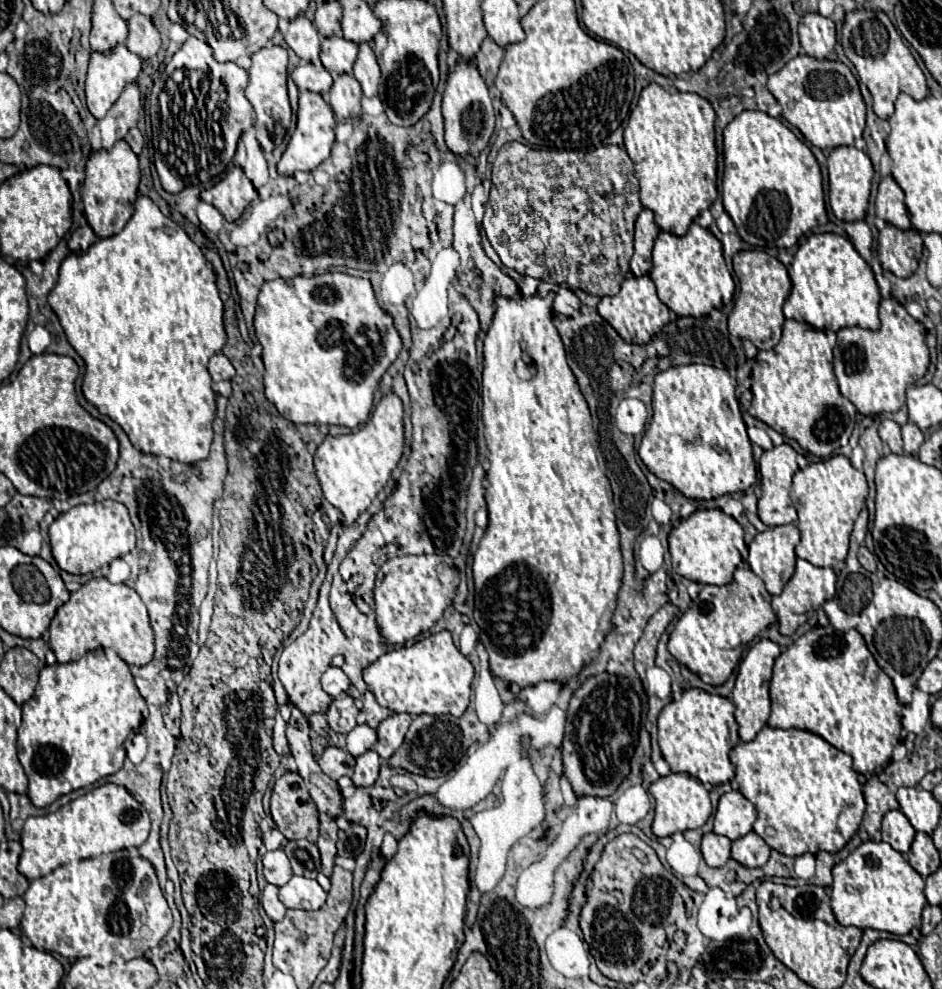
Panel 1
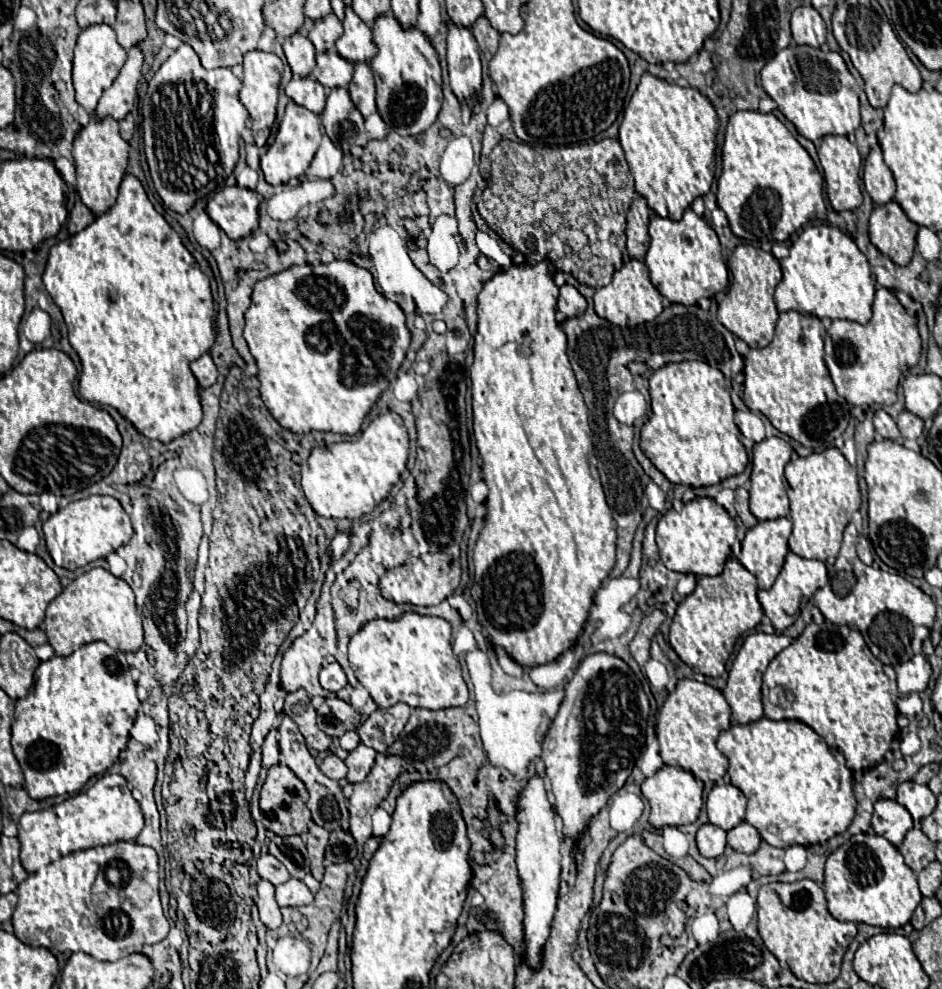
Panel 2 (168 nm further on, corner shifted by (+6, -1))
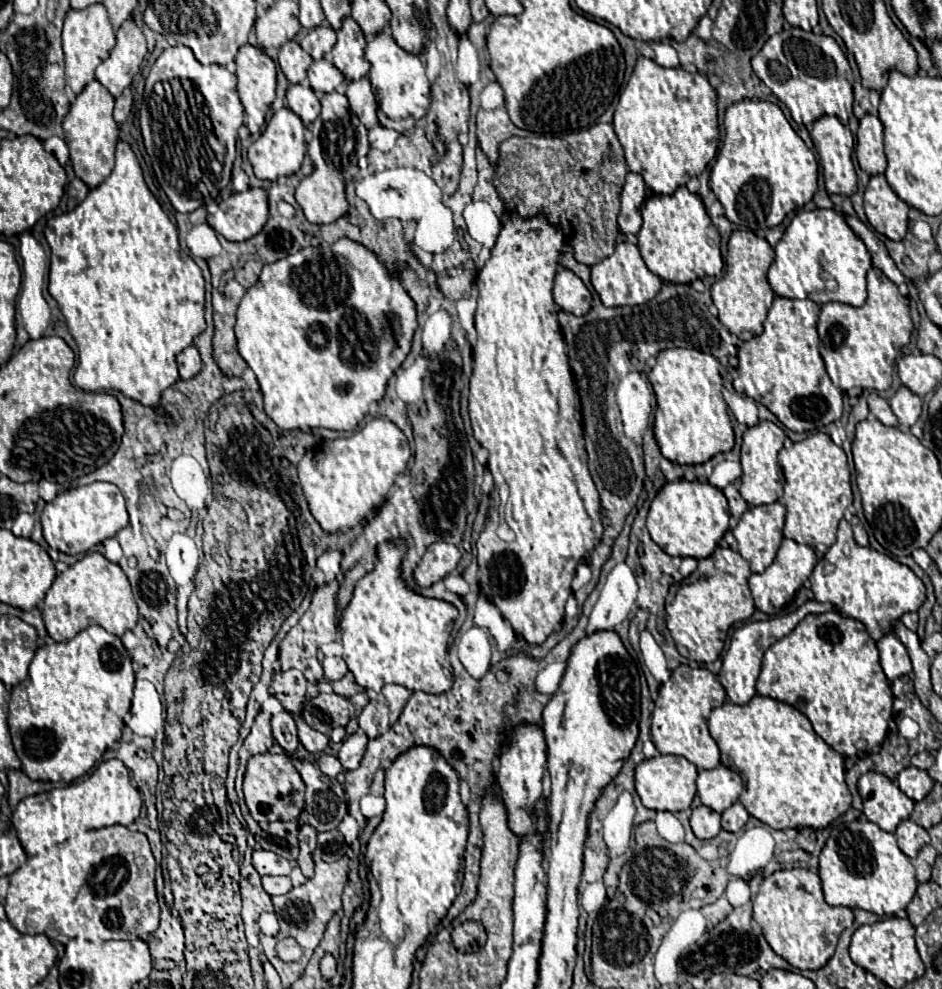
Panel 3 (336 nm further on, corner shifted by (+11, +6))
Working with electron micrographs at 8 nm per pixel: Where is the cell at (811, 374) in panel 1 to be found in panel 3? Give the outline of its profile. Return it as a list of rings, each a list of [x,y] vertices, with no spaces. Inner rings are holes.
[[[775,297],[763,323],[763,333],[745,341],[737,351],[738,377],[733,381],[734,389],[763,403],[795,433],[815,433],[837,421],[843,411],[841,389],[829,381],[819,355],[817,313],[815,301]]]

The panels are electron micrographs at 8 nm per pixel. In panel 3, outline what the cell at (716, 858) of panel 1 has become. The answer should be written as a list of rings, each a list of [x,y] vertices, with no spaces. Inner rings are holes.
[[[699,805],[693,809],[691,815],[691,829],[699,839],[713,839],[721,831],[721,815],[715,813],[713,809]]]

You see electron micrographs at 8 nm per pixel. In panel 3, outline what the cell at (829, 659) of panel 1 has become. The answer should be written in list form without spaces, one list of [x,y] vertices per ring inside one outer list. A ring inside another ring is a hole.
[[[839,611],[821,615],[807,615],[789,635],[775,641],[763,657],[763,669],[757,679],[757,693],[779,701],[785,701],[809,717],[815,733],[827,741],[843,757],[859,753],[857,743],[865,741],[865,751],[879,747],[889,731],[889,719],[893,717],[893,693],[887,685],[887,677],[879,665],[879,651],[869,637],[865,625],[853,617],[845,617]]]

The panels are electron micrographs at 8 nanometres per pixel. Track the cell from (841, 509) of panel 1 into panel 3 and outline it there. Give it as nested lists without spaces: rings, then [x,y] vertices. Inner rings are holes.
[[[813,433],[803,441],[783,447],[779,451],[779,465],[785,475],[785,537],[811,547],[817,543],[831,547],[835,541],[837,523],[843,519],[853,501],[851,473],[845,451],[837,447],[827,433]]]

